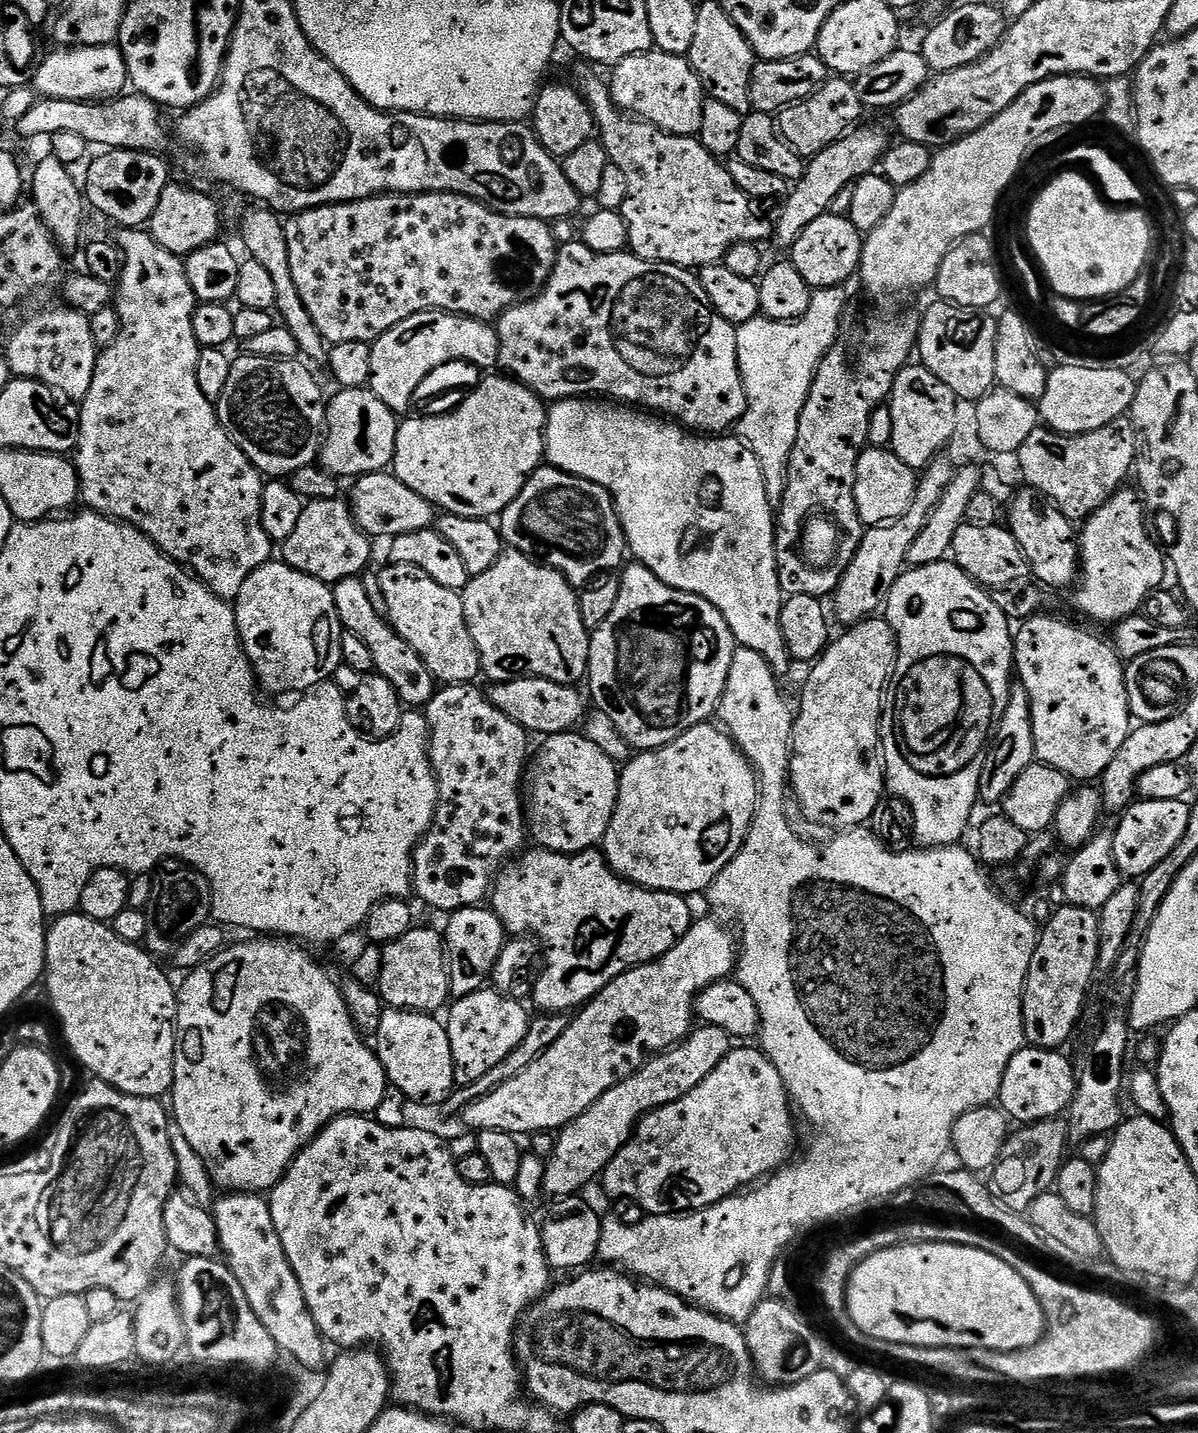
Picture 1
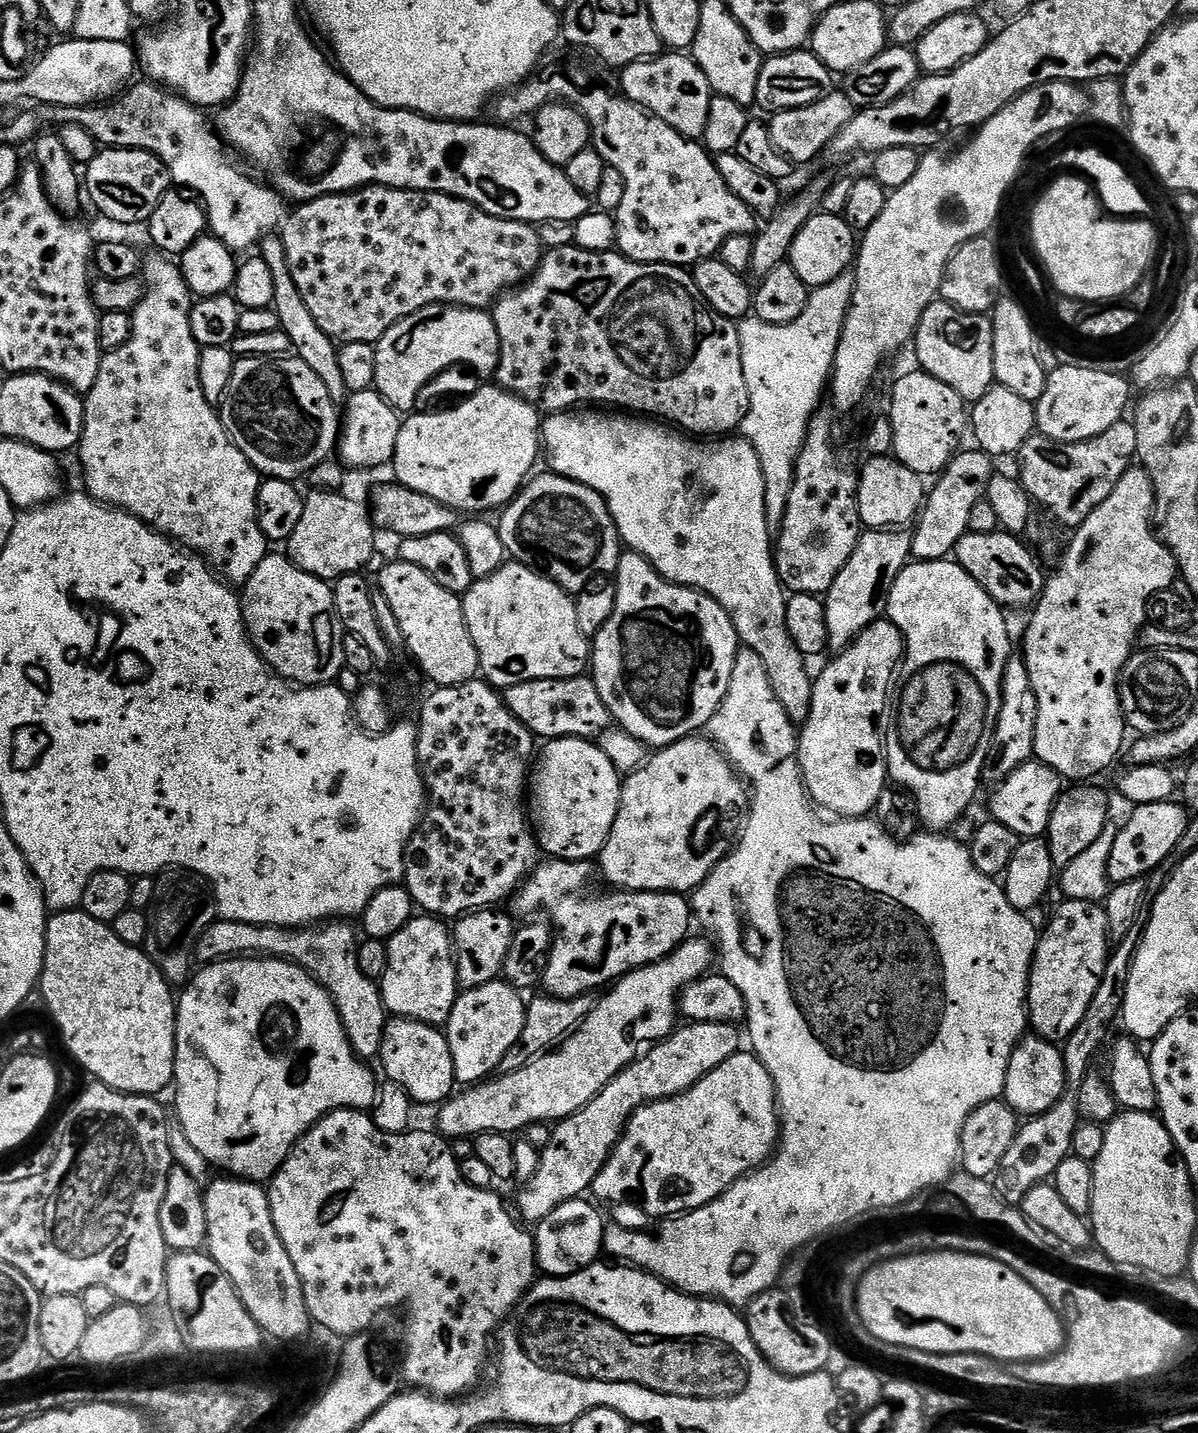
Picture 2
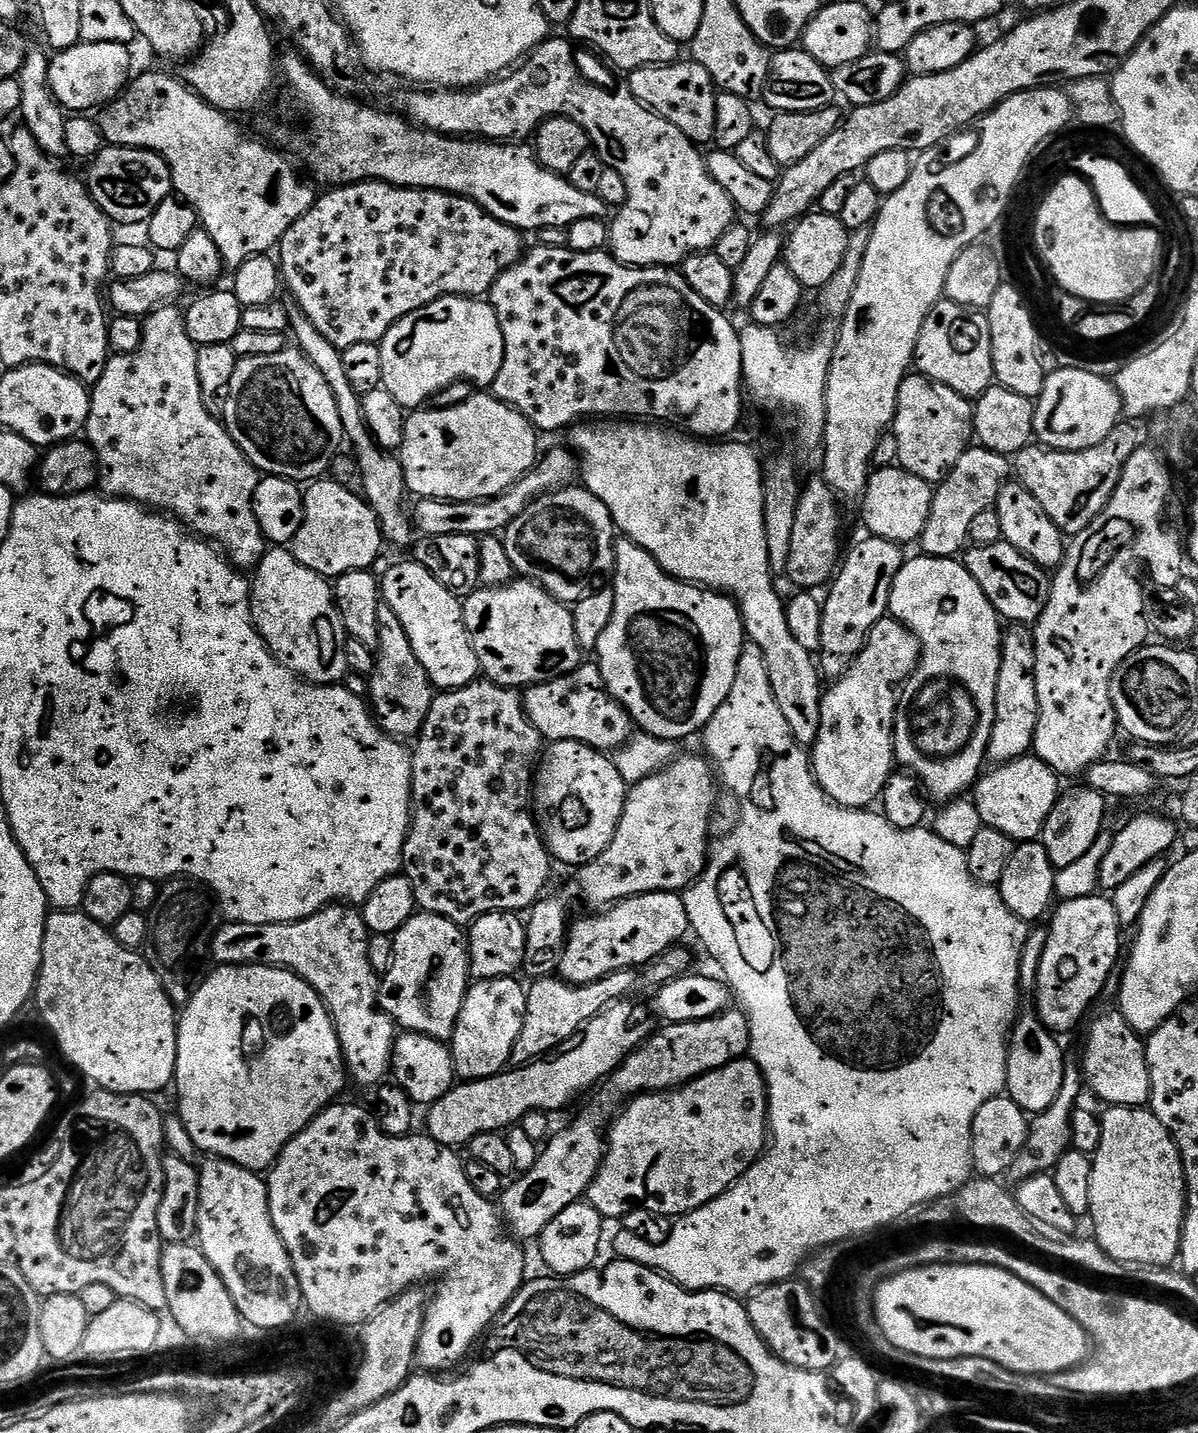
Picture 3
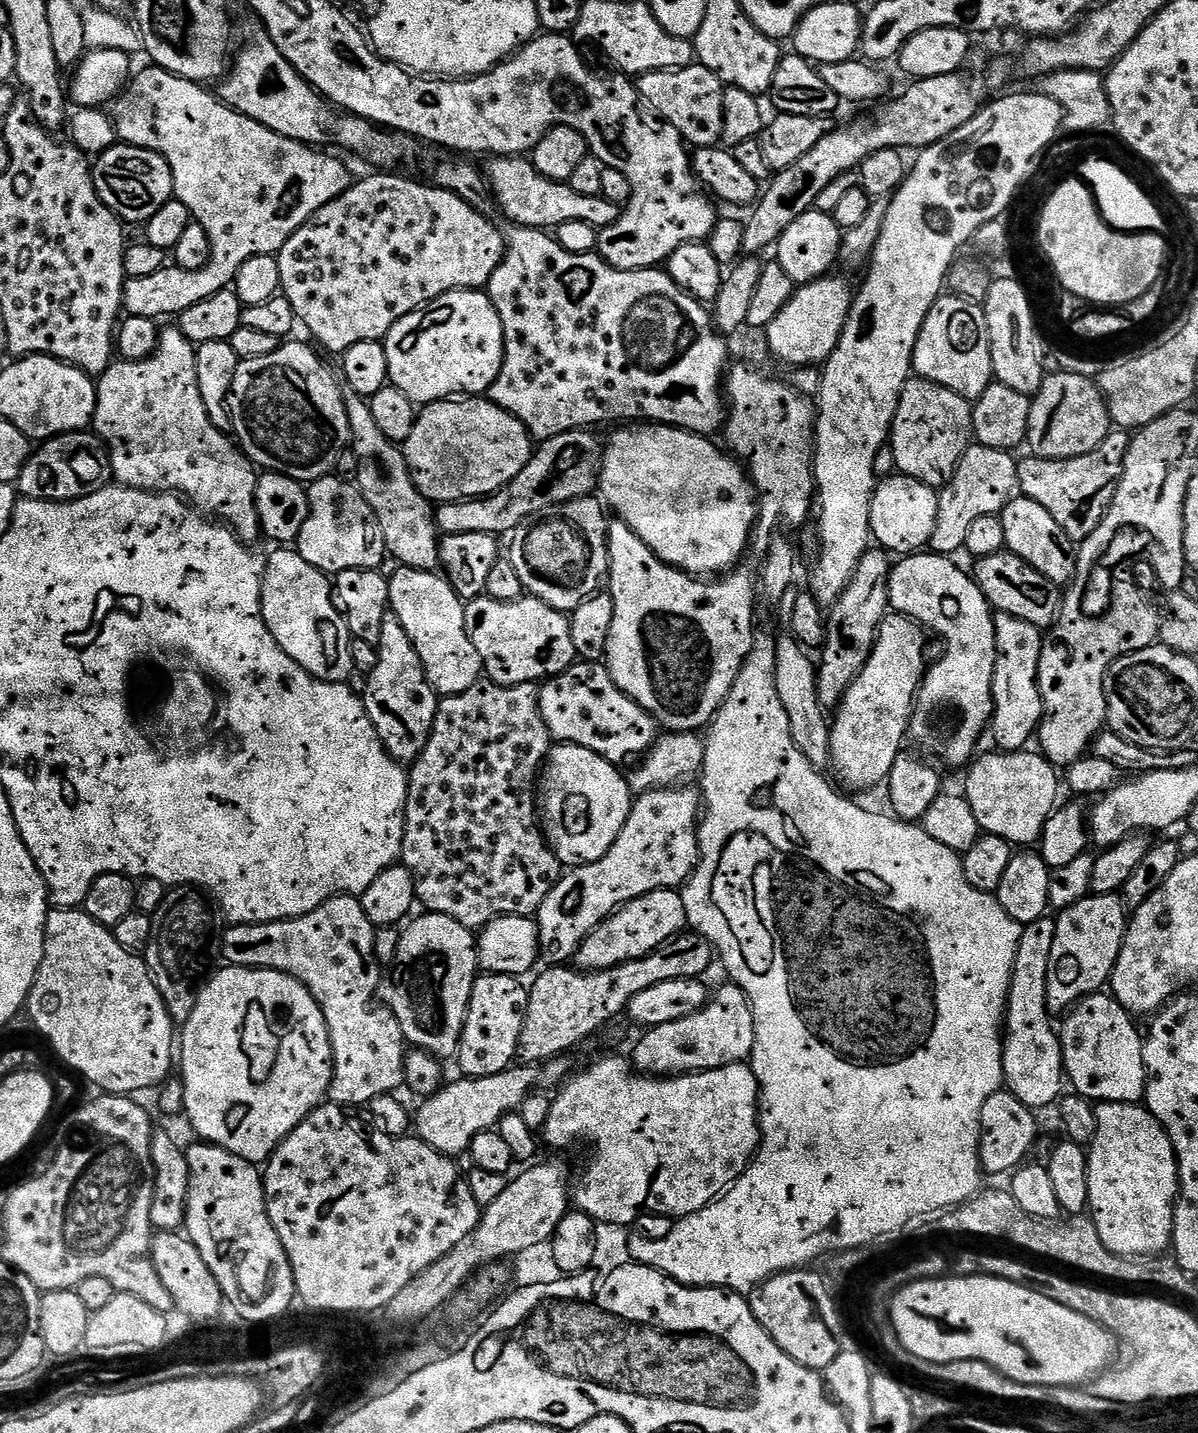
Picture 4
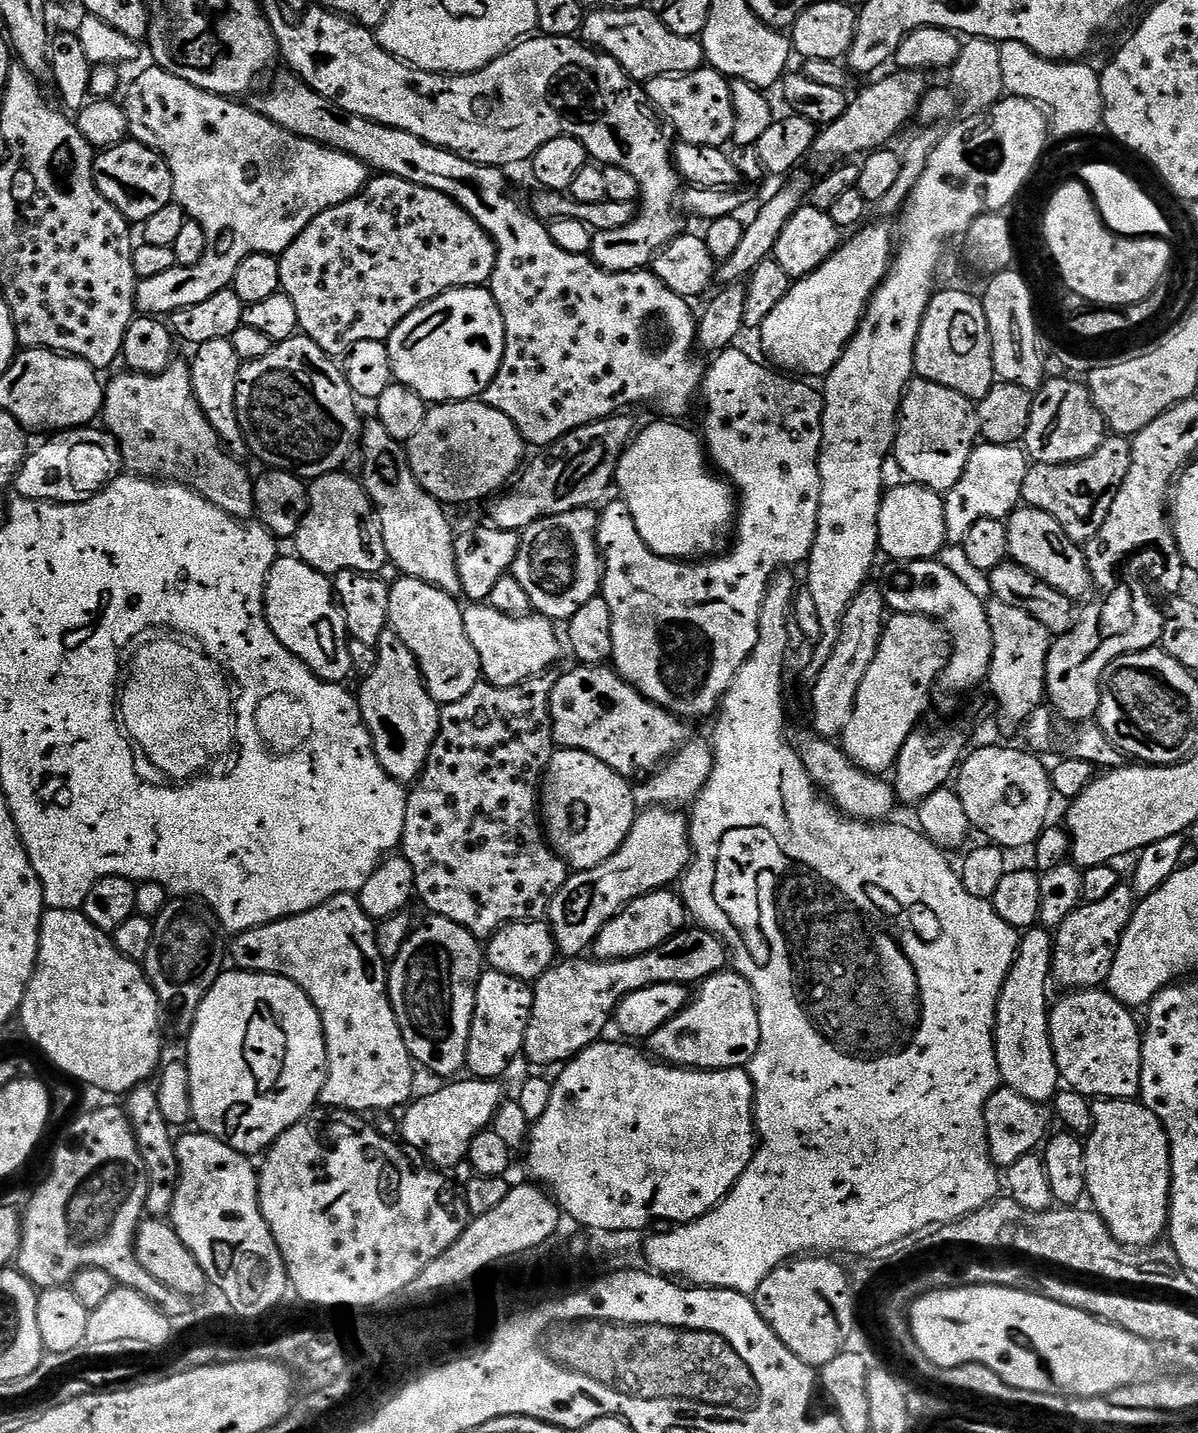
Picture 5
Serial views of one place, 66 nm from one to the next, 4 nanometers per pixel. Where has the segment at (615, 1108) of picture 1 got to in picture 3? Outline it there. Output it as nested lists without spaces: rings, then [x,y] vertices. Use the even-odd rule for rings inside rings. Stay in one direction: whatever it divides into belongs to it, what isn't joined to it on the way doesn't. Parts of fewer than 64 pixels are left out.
[[[727,1010],[704,1021],[668,1024],[662,1027],[664,1029],[661,1032],[660,1029],[653,1031],[643,1044],[636,1047],[616,1067],[616,1071],[599,1089],[600,1101],[593,1108],[586,1109],[569,1128],[562,1129],[557,1136],[555,1133],[540,1148],[540,1156],[530,1171],[517,1175],[511,1181],[513,1184],[503,1189],[498,1200],[498,1208],[502,1213],[503,1223],[517,1241],[535,1241],[562,1210],[575,1204],[587,1193],[592,1179],[604,1163],[606,1133],[609,1131],[614,1113],[621,1105],[641,1094],[683,1088],[691,1080],[697,1080],[707,1072],[718,1070],[732,1060],[749,1055],[748,1017],[743,1011],[735,1011]]]

